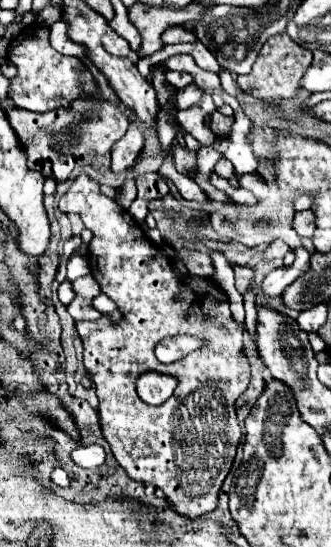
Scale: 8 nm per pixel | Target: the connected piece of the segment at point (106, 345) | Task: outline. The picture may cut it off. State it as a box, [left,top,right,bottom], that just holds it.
[59,176,249,518]

